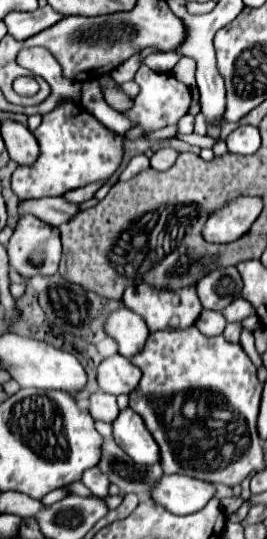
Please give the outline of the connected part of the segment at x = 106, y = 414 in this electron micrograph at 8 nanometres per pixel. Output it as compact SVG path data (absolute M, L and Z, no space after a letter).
M96 392L90 396L90 416L94 420L112 424L118 418L118 414L120 414L120 410L116 404L116 396L104 394L104 392Z

